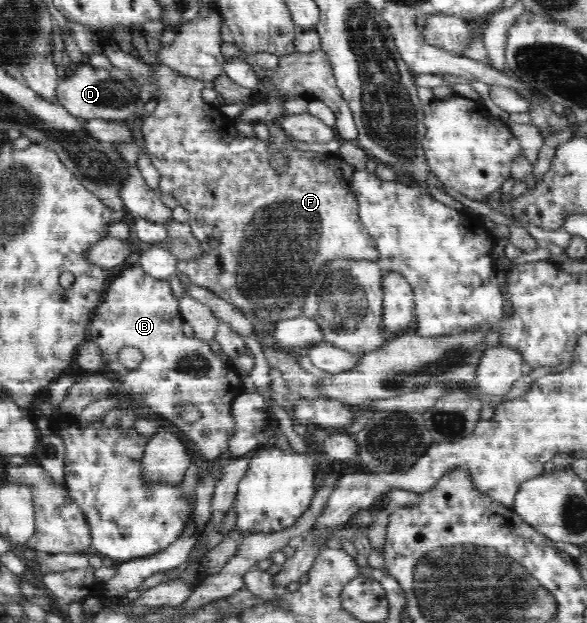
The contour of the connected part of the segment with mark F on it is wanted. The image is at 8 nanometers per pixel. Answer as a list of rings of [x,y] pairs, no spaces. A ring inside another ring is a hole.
[[[112,40],[106,43],[104,54],[112,65],[125,71],[138,86],[147,86],[152,92],[158,86],[158,105],[152,115],[144,119],[142,135],[146,154],[160,176],[159,191],[172,195],[188,211],[188,226],[194,238],[203,244],[202,247],[212,237],[221,242],[209,258],[178,261],[177,271],[187,275],[192,284],[208,288],[220,299],[239,307],[246,316],[255,315],[261,322],[277,324],[302,315],[300,309],[304,307],[306,293],[328,261],[367,259],[380,262],[380,252],[360,220],[359,205],[351,190],[357,170],[346,164],[338,154],[295,149],[291,145],[294,138],[280,123],[269,125],[271,139],[268,141],[248,138],[236,130],[234,120],[226,119],[218,107],[203,101],[202,90],[206,83],[202,80],[178,74],[164,64],[146,64],[135,53],[120,50]],[[272,144],[289,157],[287,173],[276,174],[270,166],[268,147]]]

